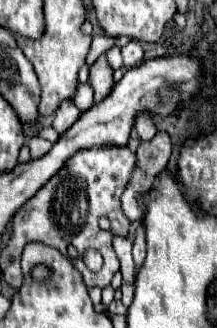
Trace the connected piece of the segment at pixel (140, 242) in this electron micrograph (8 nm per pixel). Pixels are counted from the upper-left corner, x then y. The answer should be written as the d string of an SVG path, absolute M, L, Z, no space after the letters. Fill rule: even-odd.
M139 224L135 228L135 240L133 240L133 258L137 268L141 268L143 260L145 260L145 226Z

